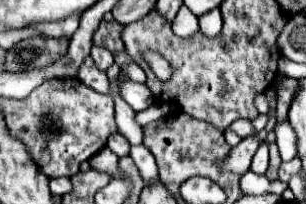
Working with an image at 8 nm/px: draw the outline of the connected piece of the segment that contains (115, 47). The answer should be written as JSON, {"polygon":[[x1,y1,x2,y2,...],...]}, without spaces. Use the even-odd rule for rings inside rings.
{"polygon":[[101,21,99,29,93,35,93,45,109,49,113,55,117,51,125,51,125,43,121,39,121,31,123,31,123,25,119,25,117,21,111,21,111,23]]}

